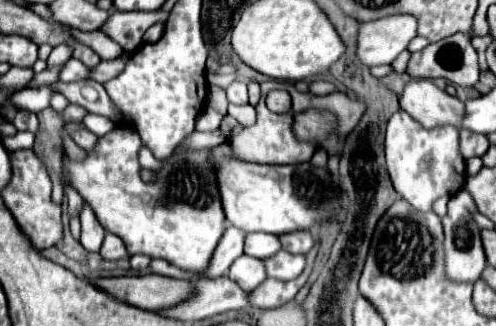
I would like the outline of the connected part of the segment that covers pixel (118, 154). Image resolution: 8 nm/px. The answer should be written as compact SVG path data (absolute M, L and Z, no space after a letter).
M116 127L104 137L100 137L96 149L88 151L88 157L84 161L80 163L68 161L70 181L76 187L76 191L82 195L82 199L86 199L86 203L94 209L102 227L118 235L126 243L130 255L142 253L152 259L160 257L184 271L200 275L204 273L204 269L208 269L208 261L212 259L212 253L226 229L226 217L218 189L216 165L212 161L212 149L180 147L176 153L172 153L168 159L162 161L162 167L154 171L156 179L148 183L140 179L142 171L138 161L140 149L142 149L142 139L134 129Z

